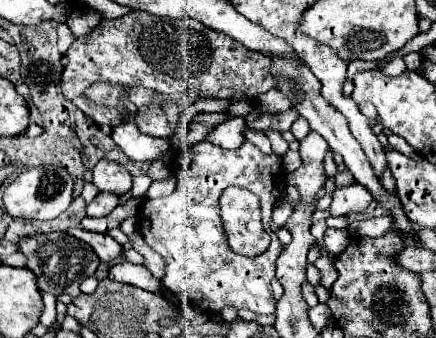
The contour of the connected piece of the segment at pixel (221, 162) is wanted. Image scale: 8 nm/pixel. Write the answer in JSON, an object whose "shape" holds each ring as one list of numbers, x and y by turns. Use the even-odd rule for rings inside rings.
{"shape":[[203,140,195,146,186,148,178,155,175,162,177,165,175,192,165,198,155,198,155,200,147,198,141,204,141,210,137,216,139,232,143,234,145,242,165,260,165,276,161,280,163,286,175,294,187,296,203,312,221,312,223,308,233,306,233,308,247,308,257,314,275,316,277,302,271,292,271,278,275,276,275,260,281,252,281,242,269,226,269,216,272,215,275,202,281,196,279,190,285,190,283,168,279,164,279,158,275,154,271,154,271,156,263,154,253,144,243,144,237,150,223,150,223,148,213,146],[229,186,239,186,239,188,251,190,261,200,262,224,271,237,271,246,259,256,249,258,249,256,235,254,227,244,227,236,225,236,225,230,221,224,221,214,219,214,219,198,221,198,221,192]]}

